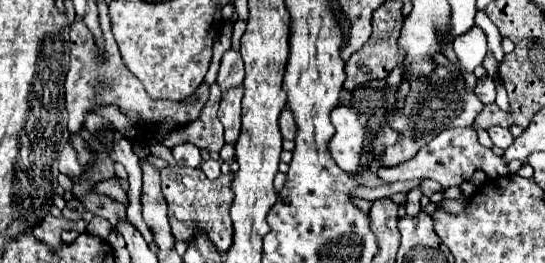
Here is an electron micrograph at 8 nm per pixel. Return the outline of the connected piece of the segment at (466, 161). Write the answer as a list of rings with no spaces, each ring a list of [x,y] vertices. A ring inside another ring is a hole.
[[[463,127],[463,129],[447,129],[439,133],[431,143],[423,145],[413,159],[391,169],[379,169],[379,179],[383,179],[385,183],[407,181],[407,179],[433,179],[443,187],[451,187],[471,179],[471,175],[477,169],[481,169],[491,179],[509,175],[509,169],[507,169],[507,163],[503,163],[503,157],[497,157],[491,149],[483,147],[477,141],[477,131],[473,127]]]

